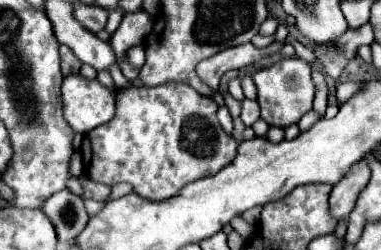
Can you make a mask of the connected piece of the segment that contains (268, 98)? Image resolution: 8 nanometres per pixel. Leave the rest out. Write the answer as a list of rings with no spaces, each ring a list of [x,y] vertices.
[[[299,57],[281,59],[279,63],[257,71],[253,75],[253,81],[257,85],[257,101],[261,105],[261,119],[265,119],[269,125],[285,129],[297,123],[313,107],[315,85],[311,81],[311,67]]]

